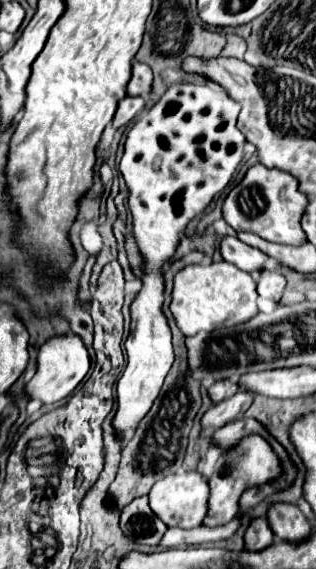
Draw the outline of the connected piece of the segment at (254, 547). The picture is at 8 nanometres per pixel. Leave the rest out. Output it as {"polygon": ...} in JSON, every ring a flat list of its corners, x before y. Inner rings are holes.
{"polygon":[[255,518,245,532,245,550,249,550,249,552,265,550,273,542,273,538,275,538,275,534,269,528,267,520,265,518]]}

